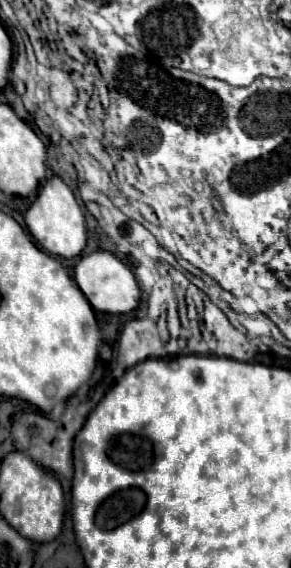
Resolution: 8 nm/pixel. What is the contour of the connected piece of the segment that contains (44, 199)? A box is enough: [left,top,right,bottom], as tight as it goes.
[25,177,87,257]

